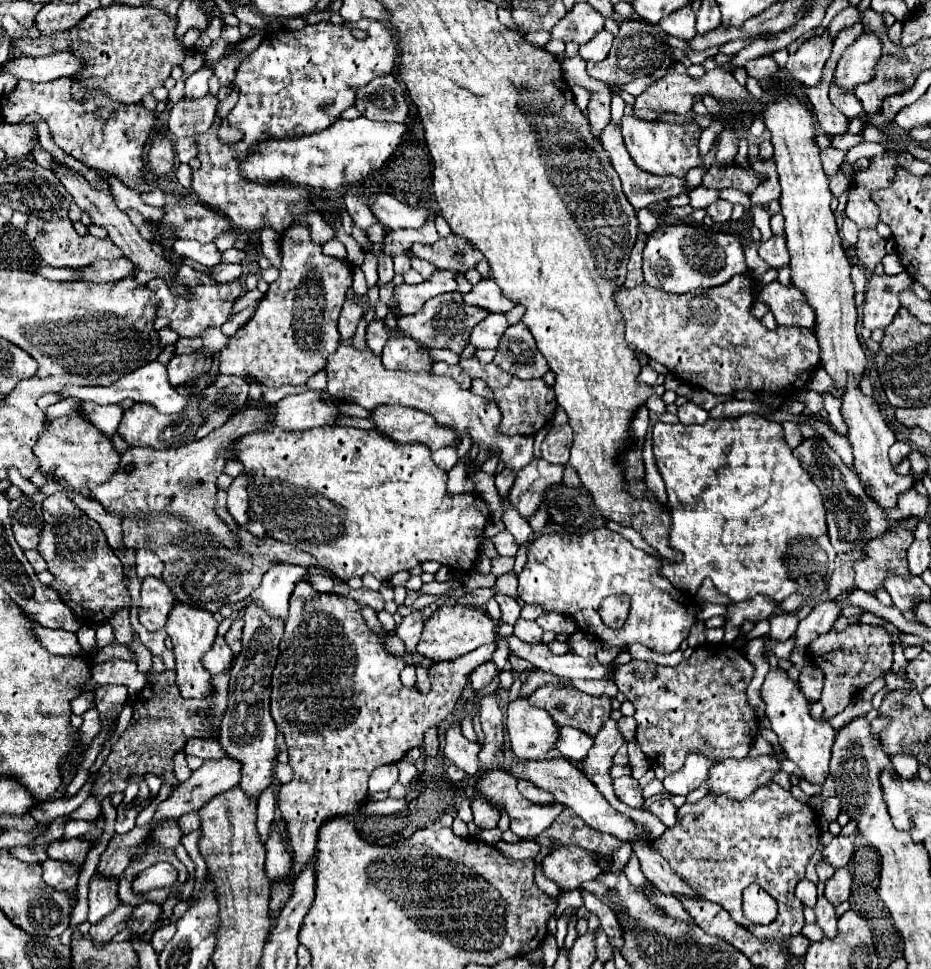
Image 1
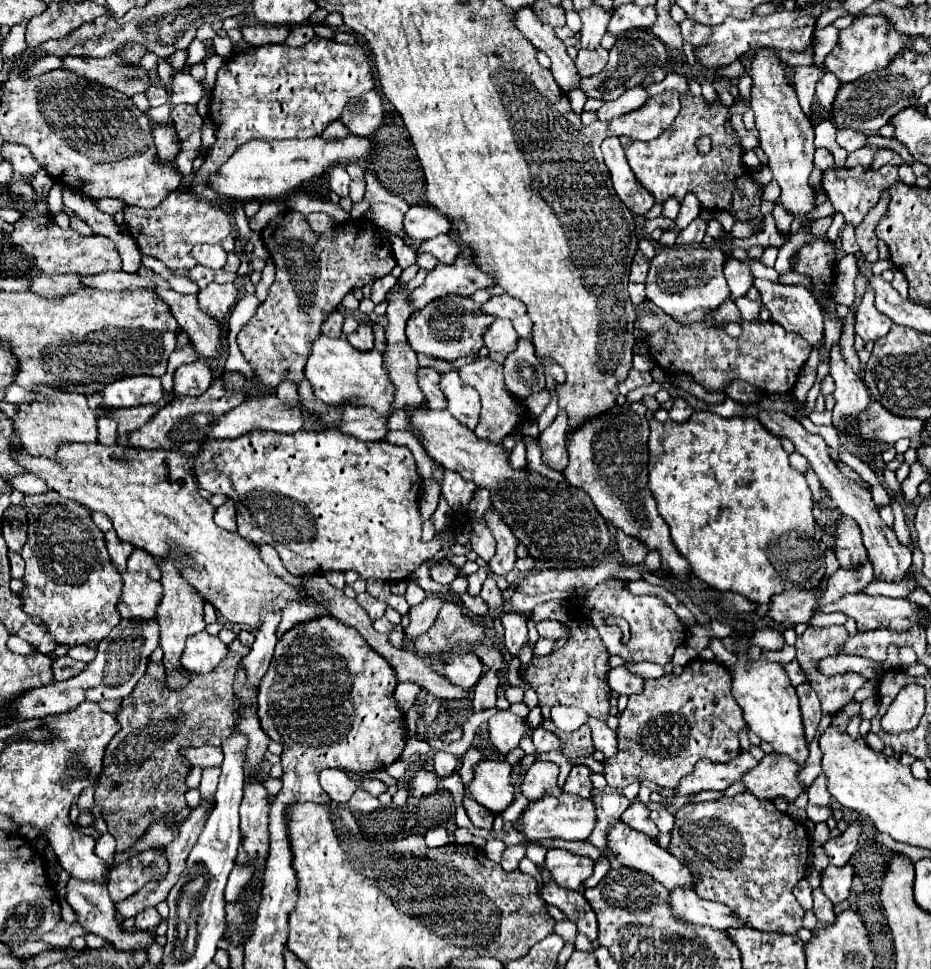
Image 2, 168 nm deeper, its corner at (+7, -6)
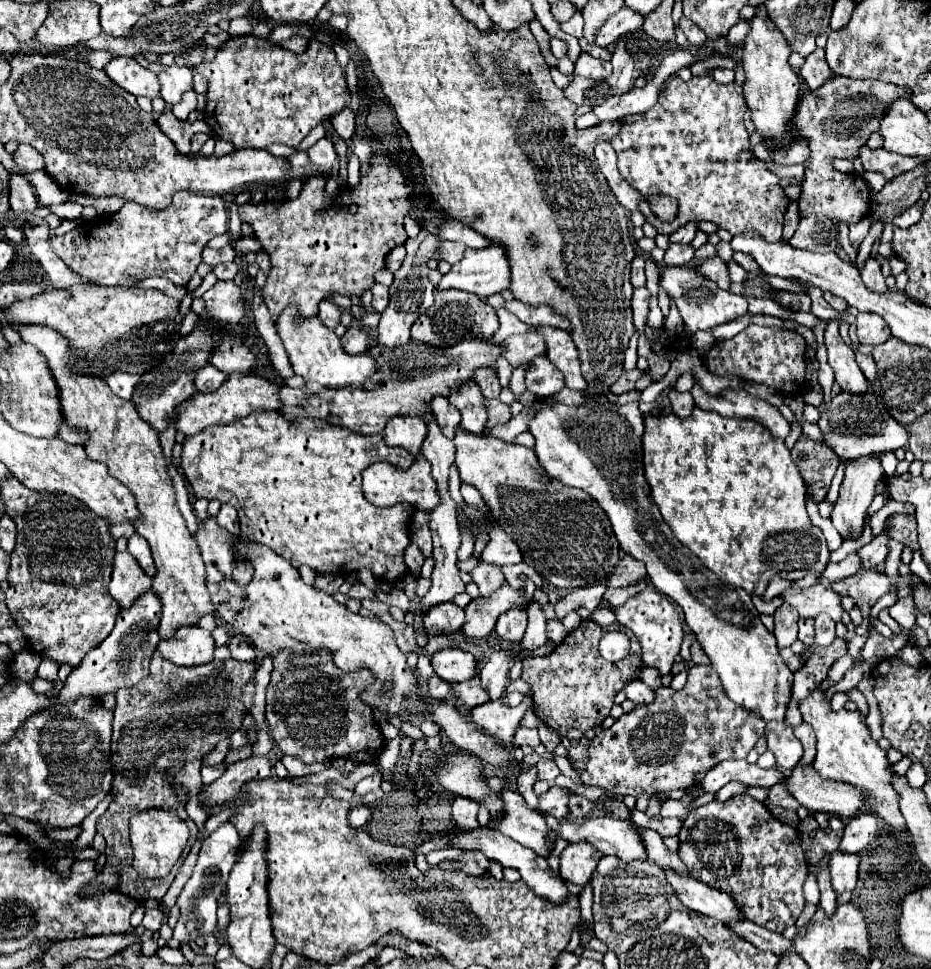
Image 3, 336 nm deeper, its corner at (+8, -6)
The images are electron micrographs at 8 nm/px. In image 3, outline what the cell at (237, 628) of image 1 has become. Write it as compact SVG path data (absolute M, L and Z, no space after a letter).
M156 651L150 661L150 675L130 689L118 689L112 721L112 791L116 795L108 811L98 821L98 833L106 839L106 865L102 873L90 881L90 887L96 891L118 891L134 899L156 899L160 909L168 913L162 905L162 897L170 889L180 865L172 869L170 883L152 883L152 879L138 877L132 867L134 855L128 821L146 809L164 809L178 813L180 817L184 815L186 819L182 821L190 829L190 847L194 845L198 827L188 819L180 799L174 797L174 787L166 783L164 777L172 775L176 785L184 785L190 795L198 795L202 791L202 757L210 753L218 741L230 737L230 733L234 733L242 723L246 707L242 705L240 687L246 685L246 681L252 681L256 669L258 663L240 663L236 659L206 663L200 667L180 667Z

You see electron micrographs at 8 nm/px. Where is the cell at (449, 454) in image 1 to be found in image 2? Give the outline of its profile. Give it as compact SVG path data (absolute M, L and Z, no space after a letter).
M431 481L431 487L423 487L421 499L419 499L419 509L423 513L423 521L429 519L433 515L433 511L437 509L439 495L441 495L441 485L437 481Z

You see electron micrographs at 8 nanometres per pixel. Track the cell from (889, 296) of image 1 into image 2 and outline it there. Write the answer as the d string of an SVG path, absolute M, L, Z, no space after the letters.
M867 285L867 291L865 291L861 305L857 307L857 315L855 315L855 333L863 341L875 341L875 339L887 335L891 325L893 325L893 321L889 317L883 317L883 313L879 313L875 309L875 291L871 289L871 285Z

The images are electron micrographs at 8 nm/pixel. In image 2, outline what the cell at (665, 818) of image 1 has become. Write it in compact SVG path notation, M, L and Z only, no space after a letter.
M661 809L661 811L651 811L649 817L655 821L655 825L659 827L661 833L671 833L675 817L673 817L669 811L665 811L665 809Z

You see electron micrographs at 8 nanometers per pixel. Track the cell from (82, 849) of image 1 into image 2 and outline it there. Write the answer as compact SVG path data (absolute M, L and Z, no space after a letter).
M69 877L67 885L65 885L65 891L67 891L65 899L71 905L71 909L75 911L77 923L85 931L109 939L115 945L115 949L123 949L123 951L127 951L127 949L143 949L145 953L149 951L149 947L151 947L151 943L155 939L155 933L153 931L141 931L141 933L131 933L131 935L121 933L119 925L115 925L115 905L113 905L113 901L111 901L111 897L107 893L107 887L103 887L99 883L85 883L85 881L79 881L75 877Z

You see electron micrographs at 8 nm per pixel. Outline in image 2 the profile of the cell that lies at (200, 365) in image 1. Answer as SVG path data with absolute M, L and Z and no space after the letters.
M197 359L193 363L181 365L173 373L173 393L175 395L199 395L203 393L213 381L211 365L203 359Z

